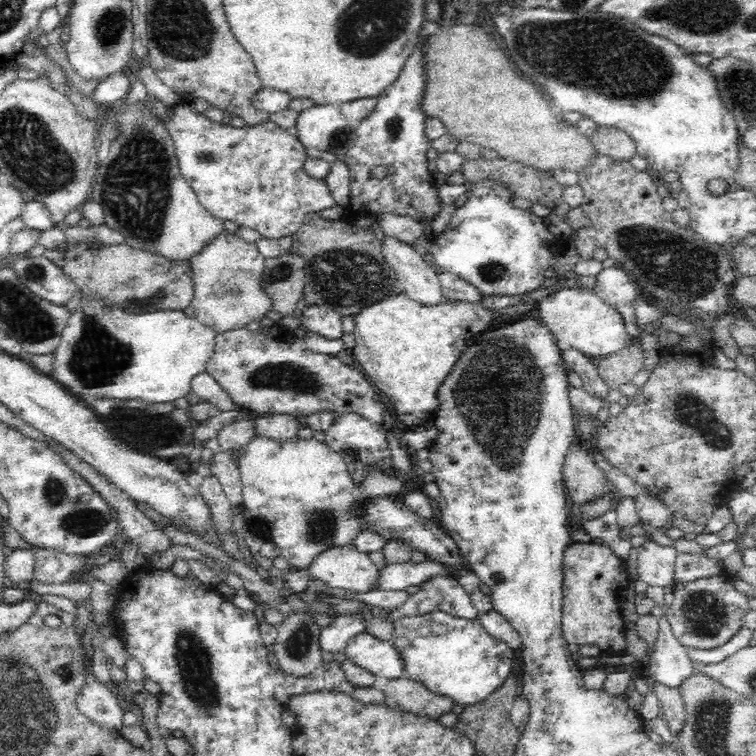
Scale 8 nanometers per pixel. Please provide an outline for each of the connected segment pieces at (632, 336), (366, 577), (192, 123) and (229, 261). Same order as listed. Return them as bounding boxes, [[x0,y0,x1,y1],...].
[[594,267,642,345],[309,546,381,594],[164,103,338,240],[189,231,274,334]]

